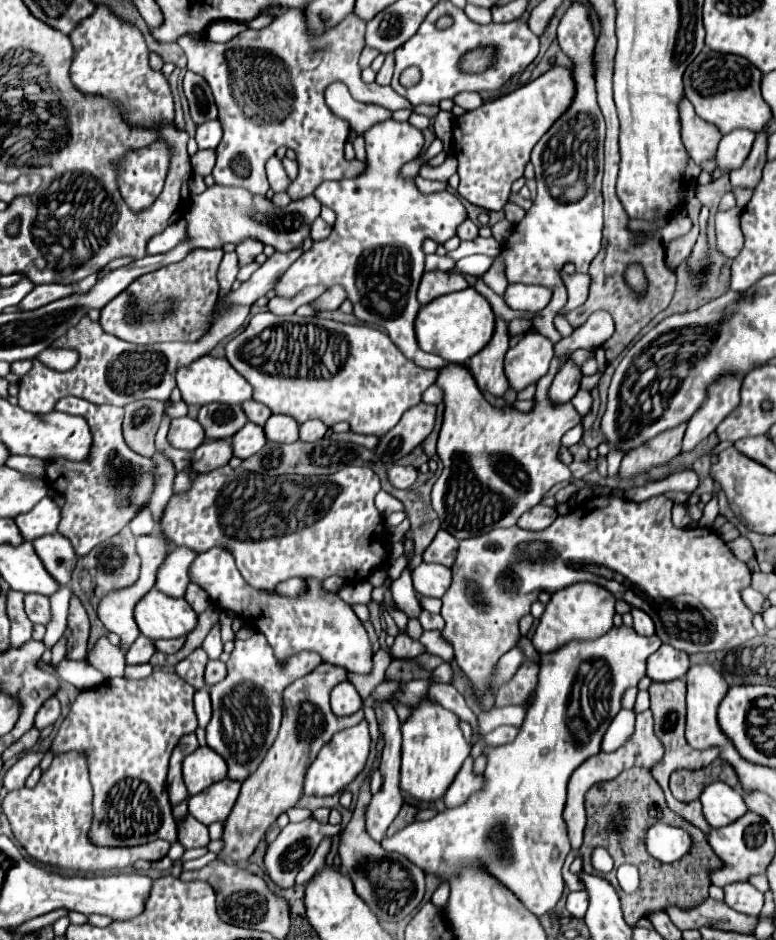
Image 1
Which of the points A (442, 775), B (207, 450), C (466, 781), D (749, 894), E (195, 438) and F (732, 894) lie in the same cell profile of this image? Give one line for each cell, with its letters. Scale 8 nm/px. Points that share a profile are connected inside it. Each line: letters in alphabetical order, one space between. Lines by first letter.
A
B
C
D F
E

